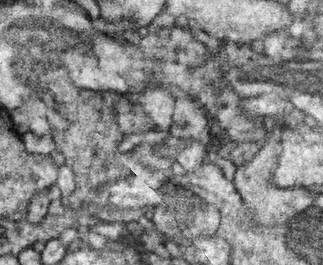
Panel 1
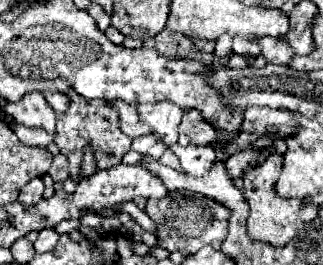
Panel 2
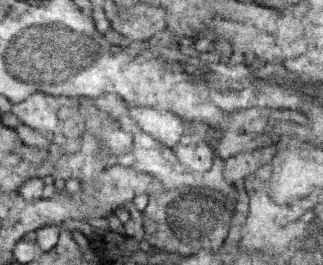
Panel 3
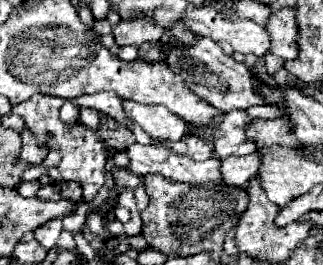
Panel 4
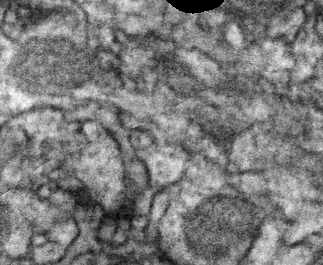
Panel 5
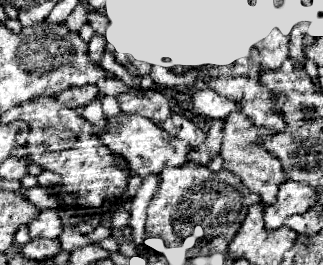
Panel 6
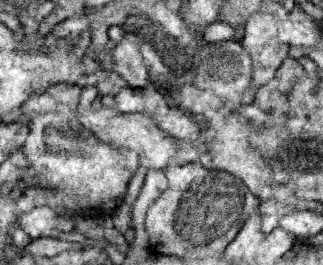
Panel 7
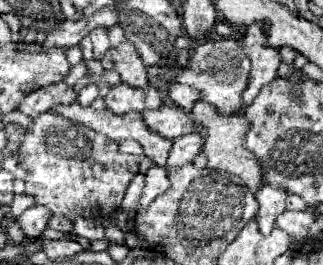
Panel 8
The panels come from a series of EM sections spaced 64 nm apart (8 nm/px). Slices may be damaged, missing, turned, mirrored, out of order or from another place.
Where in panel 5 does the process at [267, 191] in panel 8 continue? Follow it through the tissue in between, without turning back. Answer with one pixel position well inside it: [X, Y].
[314, 219]

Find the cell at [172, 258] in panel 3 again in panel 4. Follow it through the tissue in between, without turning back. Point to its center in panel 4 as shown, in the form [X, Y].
[147, 259]

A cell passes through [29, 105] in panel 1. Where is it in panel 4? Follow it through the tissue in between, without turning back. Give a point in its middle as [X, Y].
[84, 158]

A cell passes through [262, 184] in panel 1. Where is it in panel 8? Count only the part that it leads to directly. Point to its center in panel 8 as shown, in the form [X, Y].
[252, 256]

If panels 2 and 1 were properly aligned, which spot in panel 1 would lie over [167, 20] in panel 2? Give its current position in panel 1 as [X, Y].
[159, 11]

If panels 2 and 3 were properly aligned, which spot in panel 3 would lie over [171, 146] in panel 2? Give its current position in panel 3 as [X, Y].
[171, 146]

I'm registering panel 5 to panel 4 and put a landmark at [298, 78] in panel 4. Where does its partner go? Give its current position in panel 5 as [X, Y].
[321, 96]

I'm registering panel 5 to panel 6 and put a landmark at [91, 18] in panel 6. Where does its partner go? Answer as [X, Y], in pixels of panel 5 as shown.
[96, 33]

